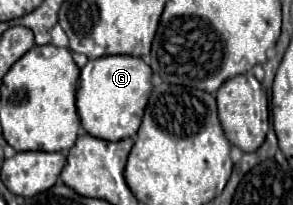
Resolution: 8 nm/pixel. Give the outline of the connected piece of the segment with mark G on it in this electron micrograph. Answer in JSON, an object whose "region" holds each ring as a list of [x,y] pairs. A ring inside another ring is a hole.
{"region":[[[109,55],[89,61],[81,69],[77,87],[77,113],[83,129],[103,141],[135,137],[151,93],[151,67],[139,57]]]}

